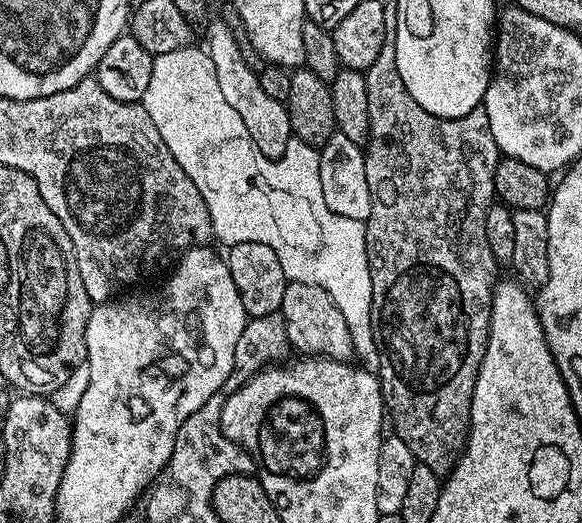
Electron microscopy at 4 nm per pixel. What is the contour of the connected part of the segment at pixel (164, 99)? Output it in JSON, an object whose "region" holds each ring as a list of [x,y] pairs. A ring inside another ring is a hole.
{"region":[[[174,52],[155,53],[150,86],[146,86],[142,103],[178,164],[186,170],[194,186],[198,186],[208,207],[213,237],[217,241],[220,239],[224,246],[262,242],[278,254],[278,262],[282,262],[282,270],[289,281],[322,286],[322,290],[334,298],[350,330],[355,359],[369,370],[379,369],[380,351],[372,329],[372,287],[366,258],[365,221],[342,218],[342,214],[330,210],[322,196],[320,154],[313,145],[293,138],[282,155],[275,158],[264,156],[254,138],[250,138],[250,130],[246,130],[246,122],[242,122],[238,110],[234,110],[234,106],[226,102],[222,90],[218,90],[216,73],[211,70],[176,72],[176,59],[178,56]]]}

